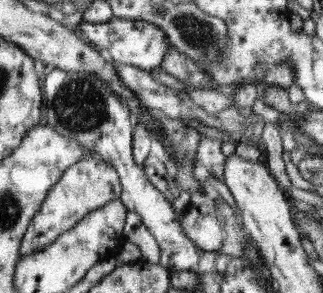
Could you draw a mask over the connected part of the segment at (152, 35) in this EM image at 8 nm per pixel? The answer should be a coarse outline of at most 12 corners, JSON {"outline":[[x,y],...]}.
{"outline":[[82,21],[82,38],[117,68],[158,69],[170,44],[148,21]]}

